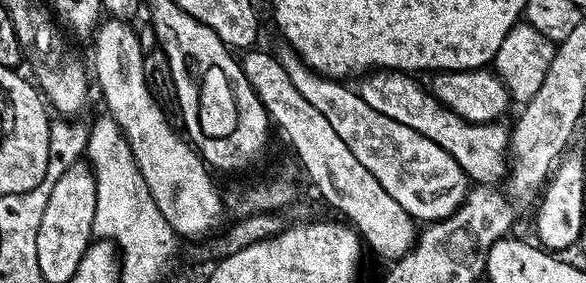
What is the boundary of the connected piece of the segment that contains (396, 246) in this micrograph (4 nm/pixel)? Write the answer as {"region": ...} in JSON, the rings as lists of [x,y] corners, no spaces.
{"region":[[[247,50],[242,53],[245,78],[258,94],[268,117],[274,123],[276,120],[280,130],[287,135],[292,150],[299,155],[308,178],[315,183],[324,202],[329,207],[336,208],[340,212],[338,215],[370,247],[372,244],[387,262],[399,260],[415,244],[417,221],[407,213],[405,206],[401,206],[401,202],[397,202],[397,198],[393,198],[393,194],[389,194],[389,190],[385,190],[385,186],[381,186],[381,182],[377,182],[377,178],[373,178],[373,174],[369,174],[369,170],[365,170],[365,166],[361,166],[361,162],[357,162],[353,150],[349,150],[349,146],[341,142],[337,130],[329,126],[325,114],[321,114],[321,110],[314,108],[310,102],[305,102],[305,98],[301,98],[297,86],[289,82],[289,74],[285,74],[281,62],[272,53],[270,56],[267,52],[255,51]]]}

